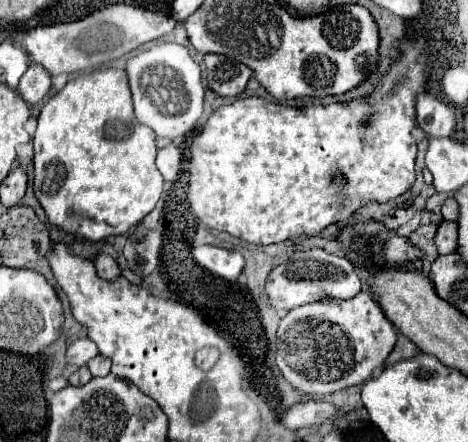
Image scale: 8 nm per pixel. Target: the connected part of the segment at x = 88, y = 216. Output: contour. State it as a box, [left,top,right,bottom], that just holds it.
[33,69,163,243]

